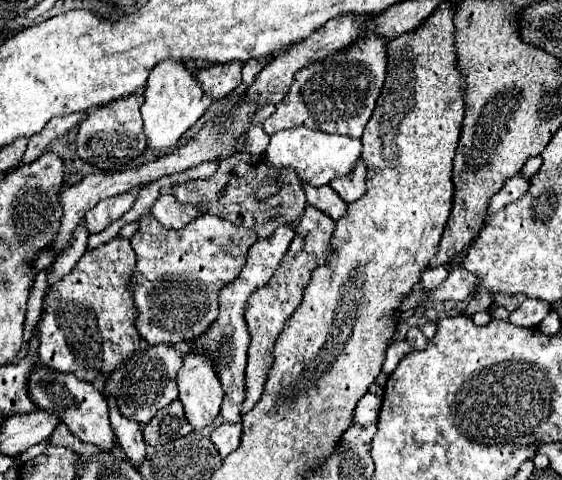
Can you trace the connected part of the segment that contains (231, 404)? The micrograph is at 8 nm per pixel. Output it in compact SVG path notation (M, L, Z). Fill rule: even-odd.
M284 224L284 226L278 226L276 232L270 238L264 238L264 240L252 244L252 248L246 254L246 262L244 262L244 268L240 270L240 276L236 276L236 280L228 282L218 294L218 304L220 304L218 318L212 322L212 326L204 334L186 342L188 352L204 352L212 360L216 374L220 378L222 390L224 390L224 402L222 402L220 416L226 422L240 422L240 406L244 402L246 350L248 350L248 344L250 344L248 326L246 326L246 320L244 320L246 302L248 302L252 292L262 288L272 278L278 262L282 260L288 244L292 242L292 238L294 238L294 230L288 224Z

